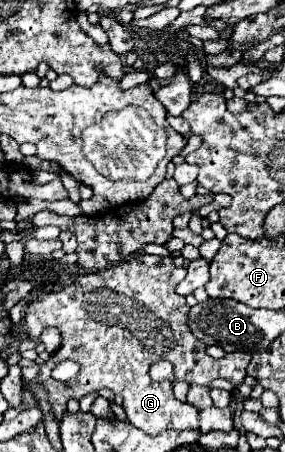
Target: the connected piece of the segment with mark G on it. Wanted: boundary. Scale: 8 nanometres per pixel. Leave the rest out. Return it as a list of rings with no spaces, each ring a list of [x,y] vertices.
[[[143,254],[131,262],[83,274],[61,292],[41,296],[25,306],[25,326],[31,338],[37,338],[47,326],[61,330],[63,342],[51,360],[67,358],[79,364],[77,376],[67,382],[57,382],[47,372],[45,376],[33,378],[33,382],[43,384],[49,392],[55,416],[61,418],[61,414],[65,414],[69,398],[83,398],[89,392],[111,388],[115,394],[123,396],[127,419],[147,434],[193,430],[197,428],[197,410],[173,398],[169,380],[155,382],[149,378],[151,362],[169,360],[177,380],[195,380],[195,384],[201,386],[209,386],[215,378],[225,378],[234,386],[244,381],[252,358],[249,352],[226,353],[225,358],[215,360],[205,354],[205,344],[189,334],[185,326],[189,306],[185,298],[175,292],[175,286],[185,274],[187,270],[175,268],[171,258]]]

